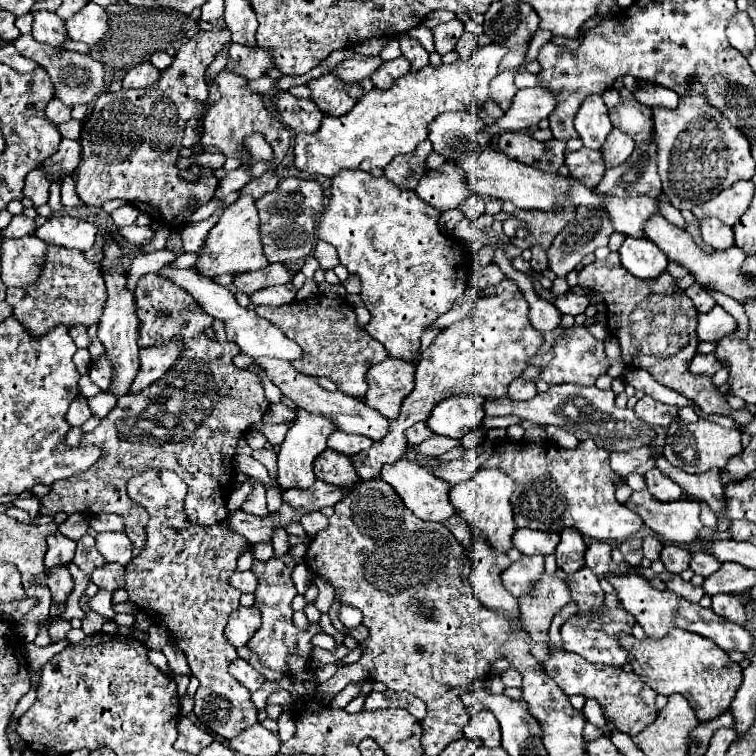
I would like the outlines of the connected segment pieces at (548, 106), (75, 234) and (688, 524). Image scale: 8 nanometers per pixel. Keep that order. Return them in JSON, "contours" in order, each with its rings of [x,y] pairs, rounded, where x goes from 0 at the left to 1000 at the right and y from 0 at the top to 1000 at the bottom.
{"contours":[[[[716,114],[684,119],[676,143],[652,167],[647,167],[647,177],[657,180],[671,172],[694,172],[726,156],[726,151],[734,143],[737,143],[734,127]]],[[[67,286],[57,299],[46,304],[46,312],[62,323],[99,328],[99,331],[120,331],[126,320],[128,299],[97,286]]],[[[848,648],[837,651],[827,669],[848,680],[853,693],[888,720],[914,720],[919,709],[933,698],[927,690],[927,667],[911,659],[901,659],[896,664],[874,664],[856,648]]]]}

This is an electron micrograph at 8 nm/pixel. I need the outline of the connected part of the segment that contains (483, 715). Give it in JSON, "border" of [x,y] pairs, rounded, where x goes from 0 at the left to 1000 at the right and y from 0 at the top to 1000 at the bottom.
{"border":[[[636,939],[623,947],[620,958],[615,960],[615,974],[644,989],[657,989],[663,984],[663,966],[657,960],[657,950],[652,950],[647,939]]]}

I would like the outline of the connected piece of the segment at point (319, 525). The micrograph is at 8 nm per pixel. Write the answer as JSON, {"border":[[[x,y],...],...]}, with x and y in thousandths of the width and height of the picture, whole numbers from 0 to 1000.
{"border":[[[414,677],[414,680],[403,683],[403,685],[398,685],[398,696],[403,698],[403,704],[409,709],[417,709],[419,704],[430,701],[435,696],[433,690],[435,690],[435,685],[430,680],[425,680],[425,677]]]}

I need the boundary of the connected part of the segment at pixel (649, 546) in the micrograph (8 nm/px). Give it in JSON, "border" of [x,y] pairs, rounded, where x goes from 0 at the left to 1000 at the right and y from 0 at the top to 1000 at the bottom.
{"border":[[[853,709],[851,712],[851,730],[853,730],[853,738],[858,738],[861,743],[872,738],[872,730],[874,730],[874,722],[877,717],[866,709]]]}

